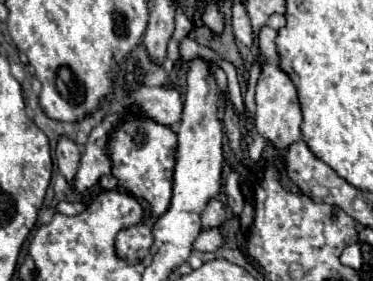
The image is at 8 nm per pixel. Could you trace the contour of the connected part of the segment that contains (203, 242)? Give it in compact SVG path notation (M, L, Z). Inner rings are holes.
M219 229L201 231L199 237L195 239L193 247L195 247L197 251L215 251L215 249L219 249L219 247L223 245L223 241L225 241L225 239L223 239L223 235L221 235Z

